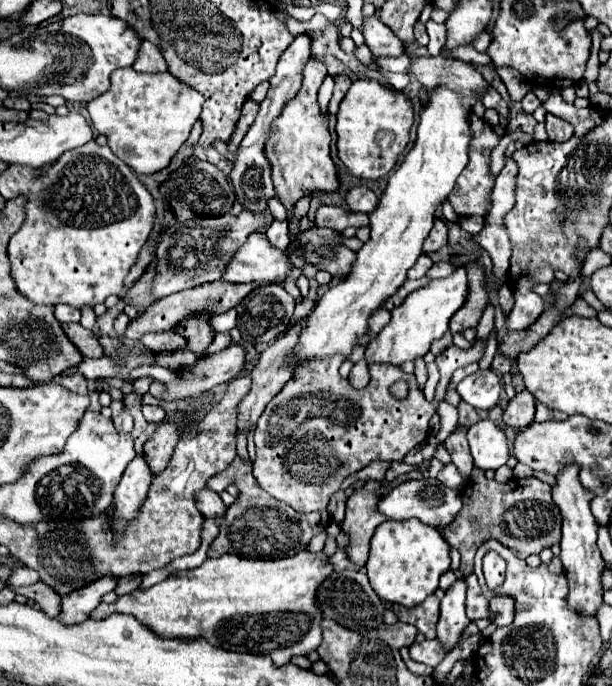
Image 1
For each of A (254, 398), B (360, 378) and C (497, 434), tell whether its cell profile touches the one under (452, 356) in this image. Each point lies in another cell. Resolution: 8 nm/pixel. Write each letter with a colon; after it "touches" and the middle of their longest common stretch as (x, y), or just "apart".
A: touches (270, 400)
B: touches (366, 384)
C: apart

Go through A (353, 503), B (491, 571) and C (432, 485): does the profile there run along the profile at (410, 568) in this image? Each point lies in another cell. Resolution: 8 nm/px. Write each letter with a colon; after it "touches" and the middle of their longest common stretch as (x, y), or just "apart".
A: touches (370, 543)
B: apart
C: touches (412, 518)

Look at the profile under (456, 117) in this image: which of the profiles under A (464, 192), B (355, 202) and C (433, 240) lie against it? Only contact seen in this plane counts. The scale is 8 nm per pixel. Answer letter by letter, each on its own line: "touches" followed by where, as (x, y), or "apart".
A: touches (467, 154)
B: touches (376, 207)
C: touches (427, 236)

